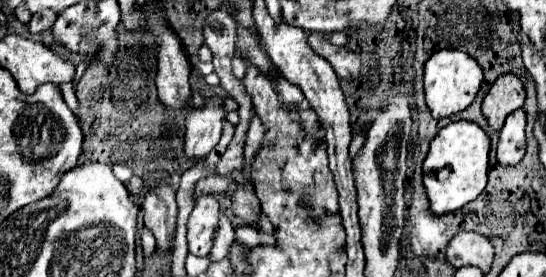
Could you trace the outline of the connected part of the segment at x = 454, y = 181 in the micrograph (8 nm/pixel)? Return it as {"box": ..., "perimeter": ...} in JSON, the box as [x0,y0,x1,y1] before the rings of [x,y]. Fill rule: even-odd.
{"box":[424,121,490,215],"perimeter":[[[472,121],[448,123],[444,129],[438,131],[434,141],[430,143],[430,151],[424,161],[424,187],[430,199],[432,213],[442,215],[458,211],[484,191],[488,183],[488,153],[490,137]]]}

